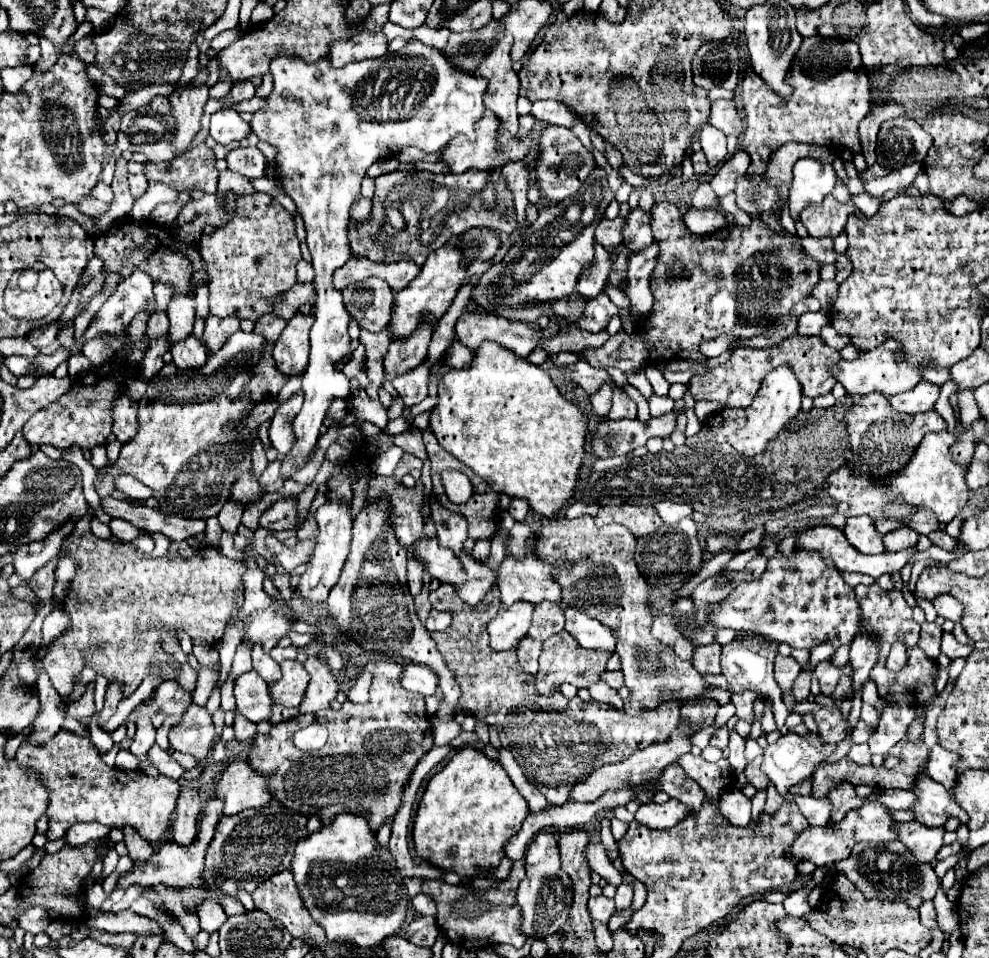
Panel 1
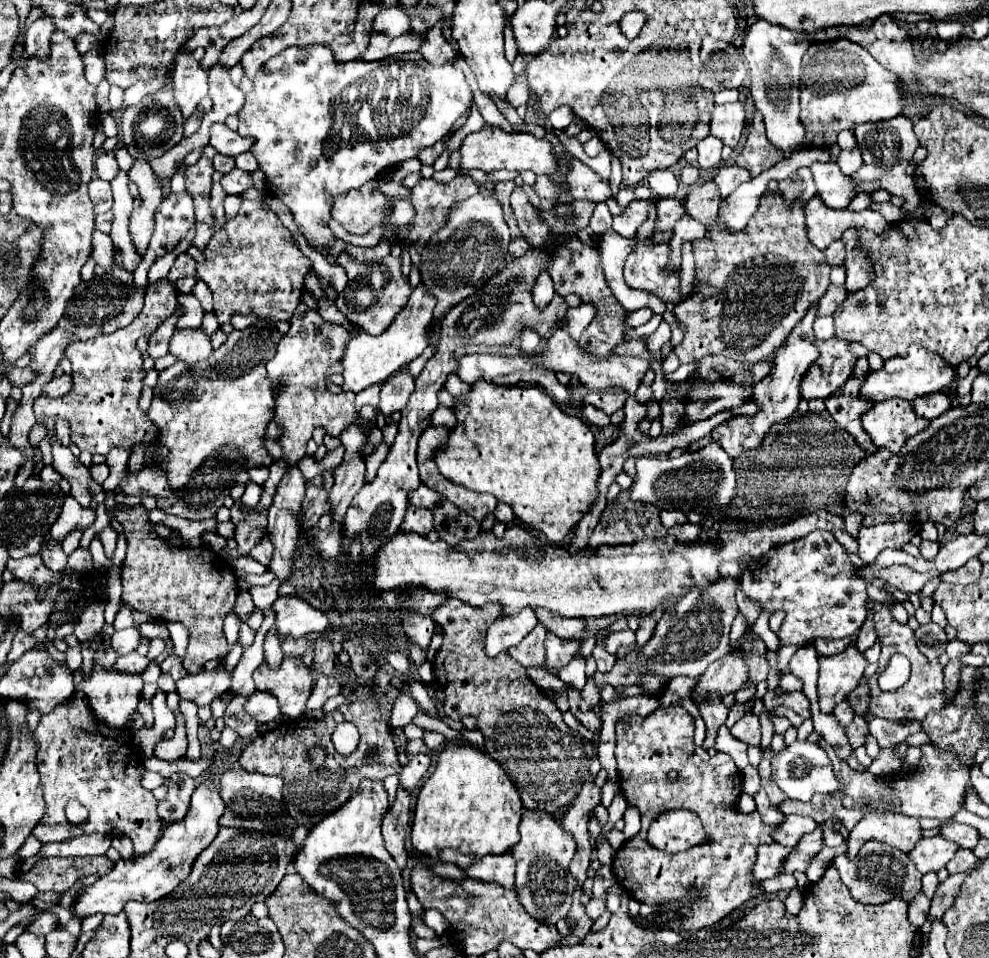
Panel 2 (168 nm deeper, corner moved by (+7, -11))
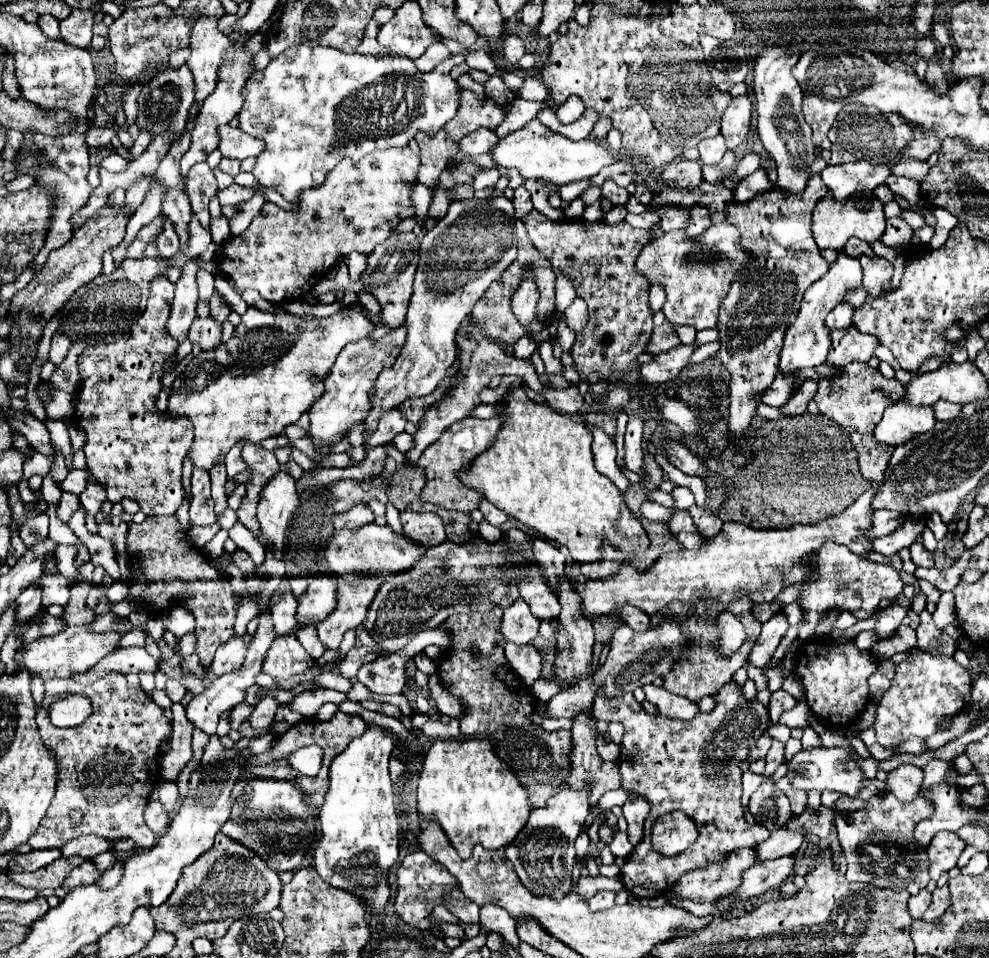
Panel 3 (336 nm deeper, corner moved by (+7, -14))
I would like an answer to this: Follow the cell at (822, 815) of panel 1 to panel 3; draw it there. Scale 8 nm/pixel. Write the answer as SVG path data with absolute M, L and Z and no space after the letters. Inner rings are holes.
M779 826L771 832L771 836L765 842L757 844L755 864L765 864L769 860L793 856L801 844L803 844L803 834L789 832L785 826Z

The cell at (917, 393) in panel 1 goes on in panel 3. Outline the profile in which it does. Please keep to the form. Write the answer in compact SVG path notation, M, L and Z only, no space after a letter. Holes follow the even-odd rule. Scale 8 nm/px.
M939 400L933 408L935 408L935 414L937 414L937 420L955 420L961 414L959 404L949 404L945 400Z

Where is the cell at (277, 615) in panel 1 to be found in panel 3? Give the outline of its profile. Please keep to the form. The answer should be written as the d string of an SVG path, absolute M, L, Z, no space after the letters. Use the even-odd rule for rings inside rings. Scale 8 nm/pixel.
M319 576L311 578L307 592L299 598L299 610L297 620L313 620L315 624L325 620L329 612L335 608L337 598L337 578L335 576Z

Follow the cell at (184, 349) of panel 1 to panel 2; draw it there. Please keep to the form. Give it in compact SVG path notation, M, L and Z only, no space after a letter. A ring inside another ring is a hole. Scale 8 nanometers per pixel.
M181 329L173 335L169 343L169 353L175 359L185 361L189 365L207 359L211 351L213 349L211 349L209 337L201 329Z

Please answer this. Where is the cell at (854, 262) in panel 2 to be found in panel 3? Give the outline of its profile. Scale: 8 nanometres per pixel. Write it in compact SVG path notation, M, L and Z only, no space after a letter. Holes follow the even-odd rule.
M861 256L859 260L863 266L863 288L869 292L869 296L879 296L893 278L893 266L885 258Z

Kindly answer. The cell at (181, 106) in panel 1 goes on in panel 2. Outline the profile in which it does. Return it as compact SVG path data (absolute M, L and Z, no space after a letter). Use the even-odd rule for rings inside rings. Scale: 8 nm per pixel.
M177 55L173 71L173 95L183 113L189 119L199 101L207 95L207 71L193 55Z

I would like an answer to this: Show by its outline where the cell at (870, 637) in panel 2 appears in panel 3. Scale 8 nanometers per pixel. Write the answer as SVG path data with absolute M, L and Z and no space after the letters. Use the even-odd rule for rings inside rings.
M901 594L897 600L893 600L893 602L892 605L884 610L879 610L879 612L875 614L875 618L877 618L877 626L875 626L875 630L877 630L879 638L887 638L887 636L891 636L891 634L899 628L901 620L907 616L907 612L911 610L911 600L905 598L903 594Z

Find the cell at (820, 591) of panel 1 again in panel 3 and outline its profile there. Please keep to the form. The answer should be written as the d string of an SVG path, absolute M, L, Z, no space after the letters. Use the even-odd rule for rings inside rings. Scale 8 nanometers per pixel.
M825 544L825 548L817 552L815 560L819 564L809 570L809 576L815 576L817 580L813 580L811 584L805 584L803 592L799 594L799 600L805 610L803 626L799 630L801 640L807 640L813 636L817 622L825 618L829 608L839 606L839 610L851 610L853 614L857 614L857 618L863 620L877 612L881 600L895 600L905 586L893 566L871 562L839 544Z

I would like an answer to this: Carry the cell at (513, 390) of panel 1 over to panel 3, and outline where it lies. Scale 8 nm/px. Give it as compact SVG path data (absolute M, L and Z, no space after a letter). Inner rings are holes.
M503 398L497 402L497 406L497 418L503 422L501 432L495 444L477 456L473 468L461 472L461 480L465 480L465 484L477 488L491 504L505 510L527 528L537 530L539 536L545 536L545 540L567 546L573 554L573 560L579 564L603 560L601 552L605 542L625 554L637 554L649 548L649 538L641 526L641 520L625 506L617 486L595 470L591 454L593 438L591 430L583 422L561 416L547 404L535 404L529 398Z

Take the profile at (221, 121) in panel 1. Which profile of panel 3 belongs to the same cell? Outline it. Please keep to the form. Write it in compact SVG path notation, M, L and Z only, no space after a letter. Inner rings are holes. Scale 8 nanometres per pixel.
M229 124L219 128L219 150L225 158L245 160L251 156L259 156L263 148L265 144L261 140L245 134L241 128L233 128Z

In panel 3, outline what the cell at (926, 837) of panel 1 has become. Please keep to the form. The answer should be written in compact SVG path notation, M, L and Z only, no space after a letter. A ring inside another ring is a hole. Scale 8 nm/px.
M939 832L927 848L927 854L931 860L931 866L929 866L931 878L939 880L941 872L955 868L963 850L965 850L965 842L955 832Z

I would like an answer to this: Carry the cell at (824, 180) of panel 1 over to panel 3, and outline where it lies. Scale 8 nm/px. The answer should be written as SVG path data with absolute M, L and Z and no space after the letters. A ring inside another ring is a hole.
M855 160L851 164L839 164L835 168L827 166L821 176L825 186L833 192L833 196L837 196L837 200L847 200L855 192L875 190L891 176L893 166L895 162L873 166L867 160Z

